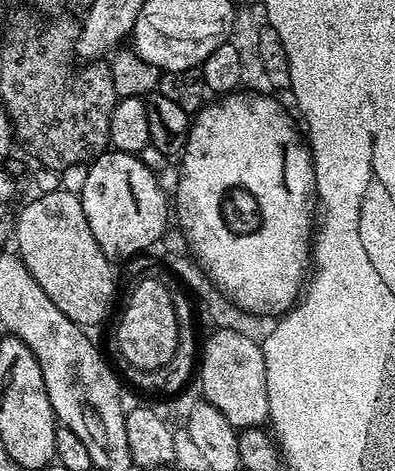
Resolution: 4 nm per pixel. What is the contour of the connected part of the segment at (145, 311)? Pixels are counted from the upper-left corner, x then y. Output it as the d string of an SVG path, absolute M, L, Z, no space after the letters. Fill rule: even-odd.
M143 280L131 292L123 313L119 316L119 325L115 328L115 340L119 343L119 352L139 372L157 370L173 358L173 350L177 350L179 331L177 330L177 314L173 314L173 298L169 294L167 284L159 280Z

